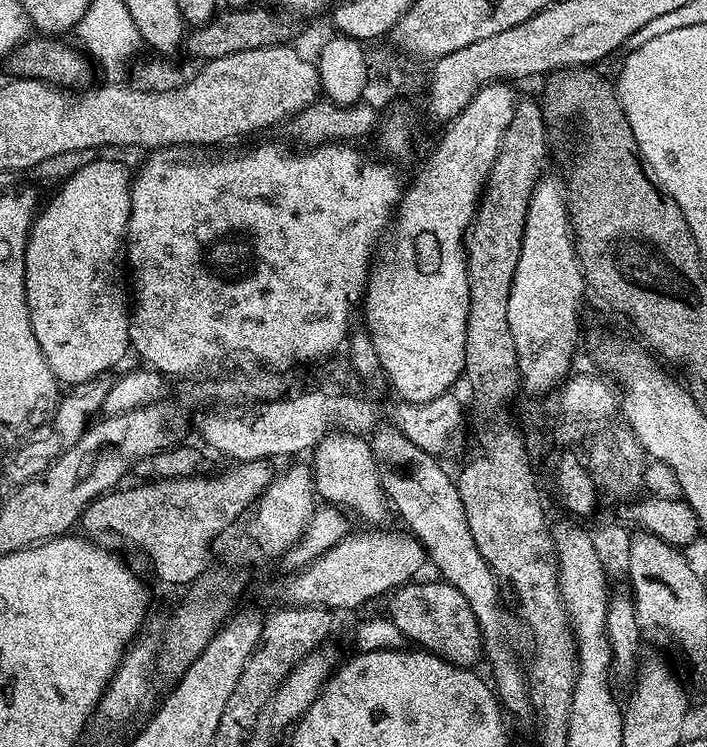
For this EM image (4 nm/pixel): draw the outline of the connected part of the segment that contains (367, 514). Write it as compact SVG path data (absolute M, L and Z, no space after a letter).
M327 435L322 446L317 447L310 457L316 495L325 505L339 508L353 517L356 515L364 523L361 525L383 525L380 523L387 518L388 512L390 516L390 505L384 487L380 485L381 469L372 455L369 441L363 435Z

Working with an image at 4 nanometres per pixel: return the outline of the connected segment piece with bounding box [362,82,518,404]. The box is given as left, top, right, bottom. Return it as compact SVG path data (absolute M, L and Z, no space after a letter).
M493 82L488 84L485 88L480 88L478 90L478 94L474 94L474 98L470 98L470 102L461 110L461 112L453 118L453 120L447 125L448 128L444 132L444 137L441 138L440 141L436 144L436 150L433 152L432 157L428 160L428 166L421 170L420 177L417 178L416 181L413 182L412 185L407 185L406 191L400 197L400 203L394 212L394 219L390 224L390 235L387 237L386 243L379 249L378 259L371 265L369 274L368 274L368 287L366 289L366 295L362 300L362 309L364 308L364 316L368 319L368 324L366 324L366 331L372 336L372 341L374 342L374 350L378 354L378 362L380 363L381 373L386 377L388 376L388 380L392 383L392 388L397 392L399 399L406 403L412 404L420 404L420 403L430 403L431 400L436 400L439 396L445 395L449 391L448 387L451 386L452 383L455 382L459 376L463 377L465 375L464 371L464 359L466 358L466 322L468 321L468 307L470 306L470 282L468 281L468 258L466 255L466 230L471 229L472 221L478 211L478 201L481 199L482 193L486 187L486 181L488 178L489 172L492 171L492 167L494 166L494 162L498 158L498 154L500 153L500 147L502 146L502 138L506 134L506 130L510 126L510 122L514 118L514 114L516 113L516 106L518 103L518 95L516 96L516 92L511 88L511 83L508 82Z

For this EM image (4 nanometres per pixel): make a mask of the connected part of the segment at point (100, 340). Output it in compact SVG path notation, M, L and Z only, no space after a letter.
M92 160L84 164L60 189L56 197L48 205L39 209L38 215L33 219L32 230L28 234L26 246L26 302L30 322L34 326L34 338L38 338L38 346L42 346L42 354L46 354L46 362L50 362L50 370L54 370L56 379L61 385L71 386L81 384L87 380L94 380L108 374L108 371L123 358L129 355L130 341L128 339L128 325L130 323L130 296L126 291L126 276L120 273L122 268L122 253L126 248L128 234L128 219L130 218L130 198L132 197L132 176L116 160Z

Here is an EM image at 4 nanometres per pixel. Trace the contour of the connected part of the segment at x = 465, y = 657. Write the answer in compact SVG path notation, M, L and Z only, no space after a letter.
M416 583L402 584L387 597L387 618L401 632L405 641L413 640L416 643L413 645L423 651L433 652L460 668L475 669L476 663L484 656L484 639L478 618L474 618L474 610L470 610L470 602L466 602L466 598L462 598L462 594L452 584Z

